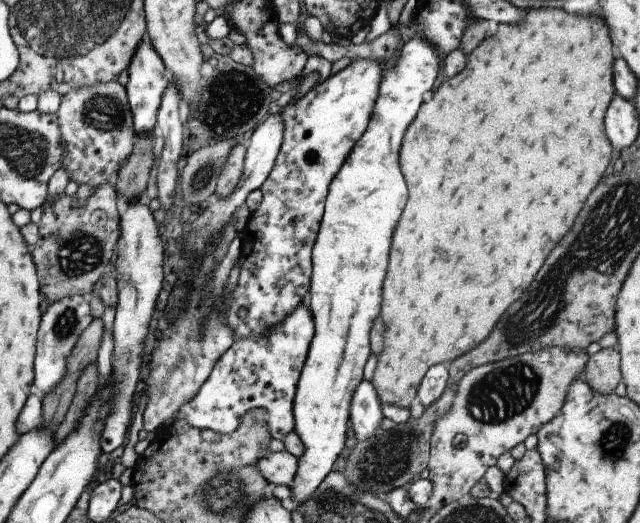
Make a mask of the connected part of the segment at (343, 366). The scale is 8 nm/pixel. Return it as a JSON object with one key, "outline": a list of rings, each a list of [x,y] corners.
{"outline":[[[417,33],[416,37],[404,43],[393,67],[390,69],[382,67],[382,79],[367,127],[355,141],[343,165],[328,185],[322,218],[310,253],[312,268],[305,301],[312,317],[314,332],[296,383],[292,403],[293,431],[299,436],[303,447],[302,454],[296,458],[296,472],[289,488],[297,506],[313,495],[319,482],[331,471],[333,461],[337,459],[345,445],[350,397],[363,378],[362,369],[370,354],[368,333],[372,321],[380,312],[381,281],[387,267],[391,231],[407,201],[407,189],[397,163],[399,145],[407,125],[413,121],[421,105],[421,95],[431,89],[431,84],[437,77],[439,71],[437,63],[439,55],[436,49]]]}

